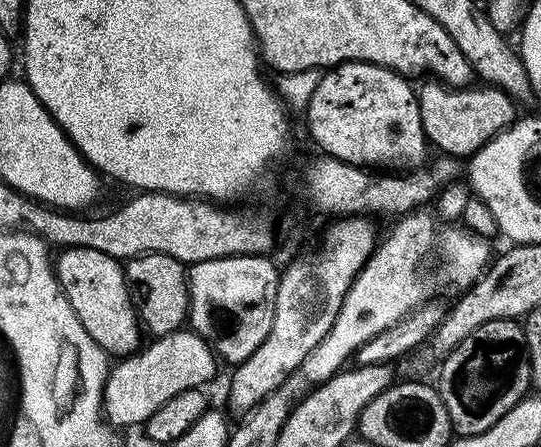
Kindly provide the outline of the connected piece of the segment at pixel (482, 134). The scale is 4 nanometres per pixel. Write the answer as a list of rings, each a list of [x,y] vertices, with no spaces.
[[[426,81],[421,88],[417,88],[418,96],[418,116],[422,122],[422,128],[426,134],[427,140],[439,147],[441,154],[446,157],[469,157],[475,151],[480,150],[486,142],[501,131],[506,130],[516,118],[514,106],[515,100],[510,98],[501,88],[489,85],[467,86],[465,89],[448,89],[446,84],[441,81]]]

